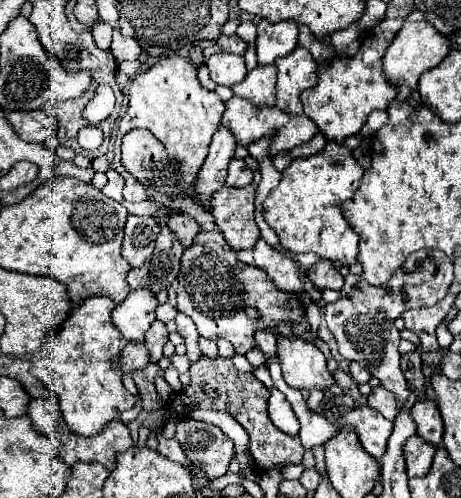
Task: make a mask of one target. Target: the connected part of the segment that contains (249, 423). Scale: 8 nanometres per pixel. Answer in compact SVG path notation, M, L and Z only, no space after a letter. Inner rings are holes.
M201 356L197 362L191 364L191 384L185 388L183 402L173 402L173 406L183 412L183 410L193 410L193 408L217 408L223 412L229 412L249 434L249 454L253 458L253 464L261 470L267 472L273 466L283 466L283 464L299 464L303 458L305 448L301 446L297 436L289 436L281 432L267 414L267 400L269 400L269 390L251 374L251 372L239 372L231 360L227 358L207 358ZM203 386L213 386L217 398L211 398Z

